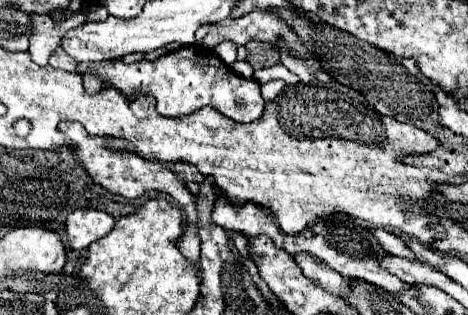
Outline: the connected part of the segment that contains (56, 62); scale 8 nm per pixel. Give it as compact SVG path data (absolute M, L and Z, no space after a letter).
M60 47L50 55L50 65L52 67L60 67L60 69L66 69L66 71L74 71L74 63L78 63L78 61L74 61L68 53L62 53Z

